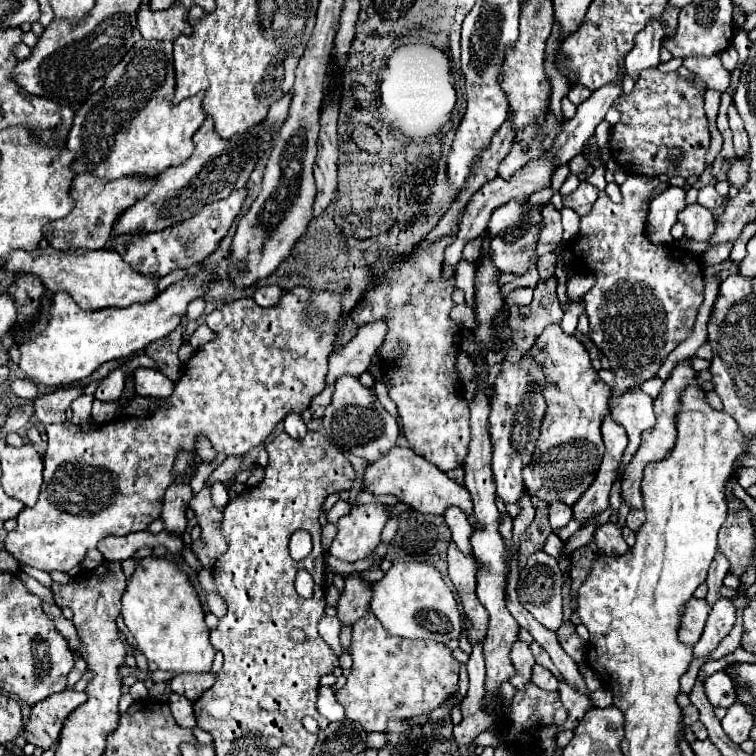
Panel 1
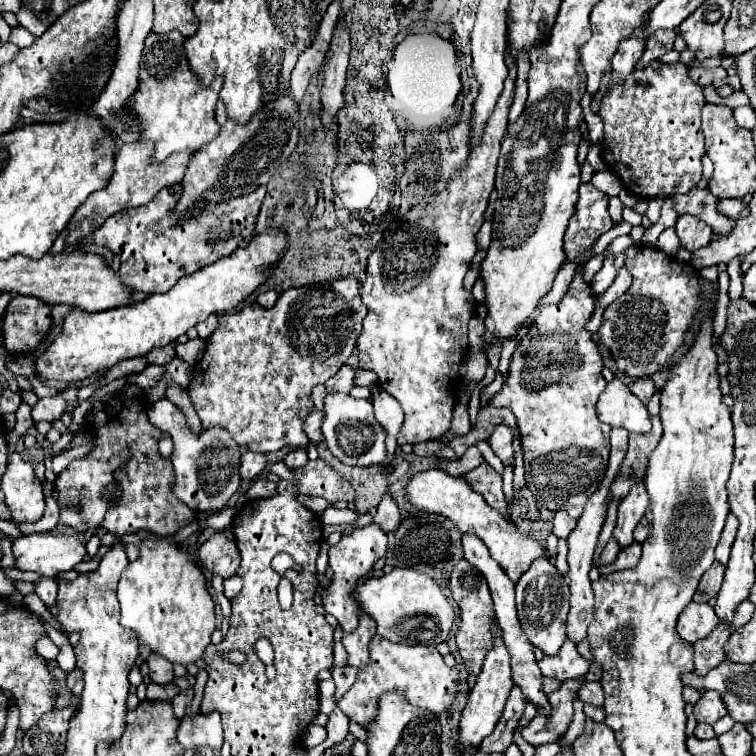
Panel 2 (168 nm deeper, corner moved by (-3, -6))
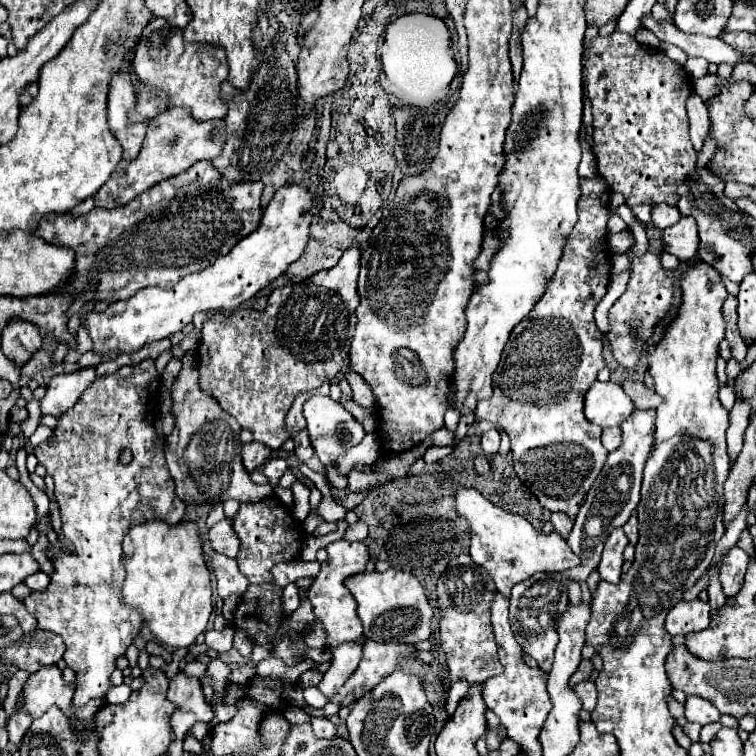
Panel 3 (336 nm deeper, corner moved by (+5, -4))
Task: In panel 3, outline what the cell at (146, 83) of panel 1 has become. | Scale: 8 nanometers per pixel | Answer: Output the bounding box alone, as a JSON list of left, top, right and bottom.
[133,19,229,121]

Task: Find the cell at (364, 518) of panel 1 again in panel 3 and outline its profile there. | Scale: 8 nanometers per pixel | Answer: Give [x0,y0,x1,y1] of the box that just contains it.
[307,539,369,649]

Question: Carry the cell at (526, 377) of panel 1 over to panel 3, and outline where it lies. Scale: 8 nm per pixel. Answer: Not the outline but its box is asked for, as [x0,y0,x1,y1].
[481,429,499,457]

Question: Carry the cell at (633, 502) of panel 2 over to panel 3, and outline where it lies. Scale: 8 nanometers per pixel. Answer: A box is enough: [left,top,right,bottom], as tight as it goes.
[599,529,627,583]

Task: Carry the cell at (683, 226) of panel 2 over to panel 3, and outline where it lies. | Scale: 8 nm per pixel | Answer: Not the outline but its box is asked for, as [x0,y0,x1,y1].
[663,217,699,261]

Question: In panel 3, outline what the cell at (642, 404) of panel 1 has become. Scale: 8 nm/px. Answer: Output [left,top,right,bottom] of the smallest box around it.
[585,381,633,427]

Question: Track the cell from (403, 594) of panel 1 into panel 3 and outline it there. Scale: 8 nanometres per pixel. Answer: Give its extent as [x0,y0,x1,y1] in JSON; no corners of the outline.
[345,569,433,643]

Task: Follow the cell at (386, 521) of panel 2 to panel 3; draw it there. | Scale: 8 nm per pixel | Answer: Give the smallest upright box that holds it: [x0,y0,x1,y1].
[343,521,367,541]

